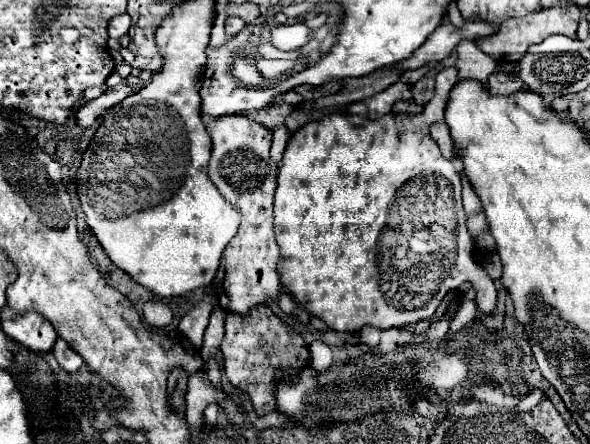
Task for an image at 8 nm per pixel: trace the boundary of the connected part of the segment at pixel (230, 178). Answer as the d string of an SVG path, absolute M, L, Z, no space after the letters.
M222 115L206 123L206 131L212 139L212 157L208 175L218 191L242 211L240 229L224 249L218 273L212 281L212 289L218 295L222 309L232 313L248 313L252 307L266 303L282 293L278 263L282 259L280 247L274 237L274 213L272 199L276 189L278 167L272 163L268 151L272 131L254 123L246 115Z

